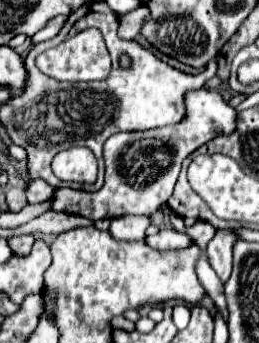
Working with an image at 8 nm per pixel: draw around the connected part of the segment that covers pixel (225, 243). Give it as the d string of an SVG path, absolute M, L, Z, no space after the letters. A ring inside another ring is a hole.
M217 230L215 238L207 244L207 260L213 266L213 270L217 272L219 280L225 282L231 270L231 254L233 254L233 246L239 240L237 232L231 230Z

